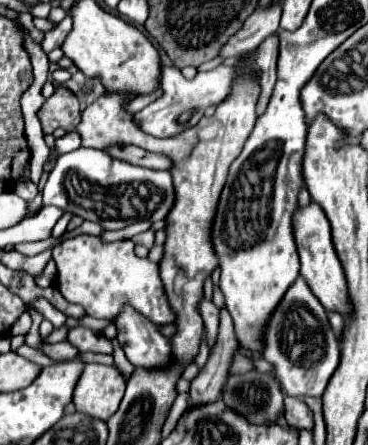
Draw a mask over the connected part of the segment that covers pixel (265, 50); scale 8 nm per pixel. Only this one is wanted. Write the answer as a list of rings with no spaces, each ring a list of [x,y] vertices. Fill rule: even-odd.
[[[272,34],[272,38],[266,38],[260,44],[260,50],[256,50],[254,54],[254,62],[256,66],[262,70],[262,78],[260,78],[260,98],[256,104],[256,114],[264,114],[274,84],[276,84],[276,62],[278,62],[278,38],[276,34]]]

